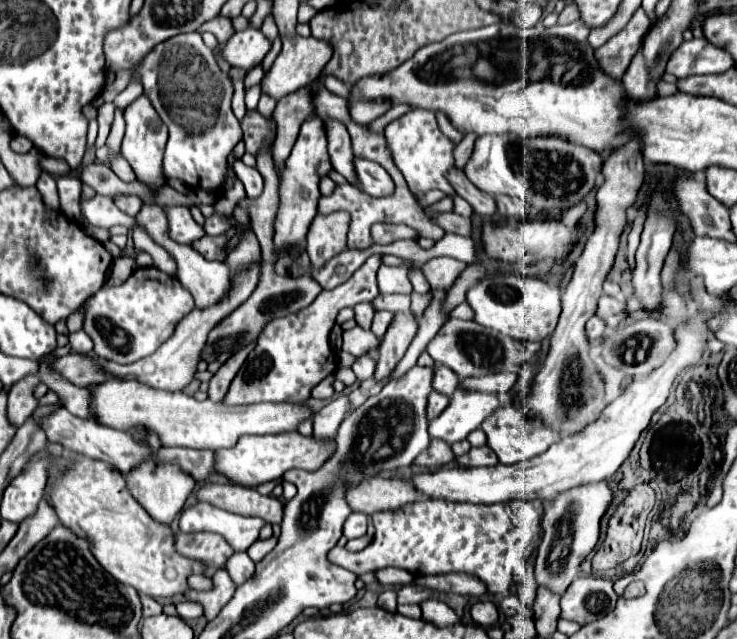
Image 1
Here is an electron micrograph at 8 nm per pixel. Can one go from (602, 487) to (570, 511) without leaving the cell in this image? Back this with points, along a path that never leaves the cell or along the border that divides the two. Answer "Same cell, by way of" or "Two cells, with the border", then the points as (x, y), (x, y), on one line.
Same cell, by way of (586, 498)

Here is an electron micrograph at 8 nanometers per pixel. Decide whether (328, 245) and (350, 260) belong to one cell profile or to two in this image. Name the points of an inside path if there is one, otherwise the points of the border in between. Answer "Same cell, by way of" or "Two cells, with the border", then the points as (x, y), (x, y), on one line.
Two cells, with the border (311, 268), (324, 268), (324, 265), (327, 265), (332, 259), (334, 259), (334, 257), (336, 257), (337, 254), (340, 254), (347, 248)

